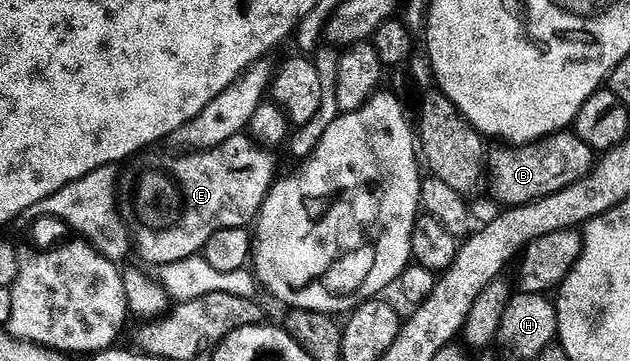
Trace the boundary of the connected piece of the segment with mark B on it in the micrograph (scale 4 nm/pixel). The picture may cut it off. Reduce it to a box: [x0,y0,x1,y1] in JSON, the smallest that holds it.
[486,130,597,206]

